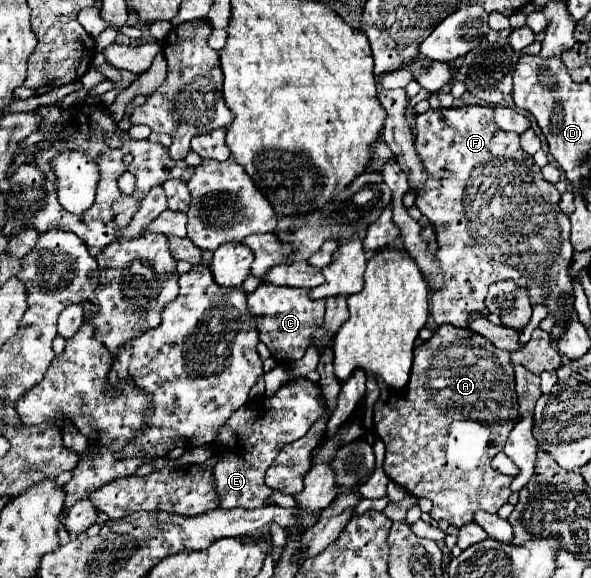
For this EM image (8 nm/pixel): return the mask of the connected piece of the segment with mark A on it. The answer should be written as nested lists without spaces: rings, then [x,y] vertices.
[[[440,324],[432,338],[414,350],[414,364],[406,394],[402,394],[402,398],[396,394],[388,402],[378,400],[374,406],[376,434],[386,444],[384,472],[412,496],[430,498],[434,502],[430,512],[434,520],[448,520],[448,524],[460,528],[474,522],[476,510],[496,514],[512,494],[512,478],[496,472],[490,462],[498,452],[502,452],[514,422],[518,422],[518,416],[510,352],[496,348],[488,338],[468,328]]]

